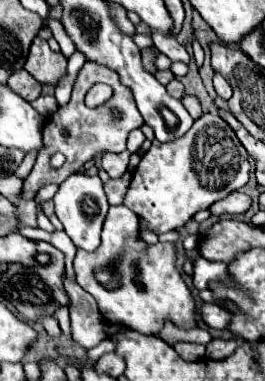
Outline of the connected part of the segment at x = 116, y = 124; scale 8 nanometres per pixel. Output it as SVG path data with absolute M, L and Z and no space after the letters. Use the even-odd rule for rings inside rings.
M87 61L75 83L73 83L73 93L71 93L71 101L65 105L65 107L59 107L51 117L49 121L45 123L43 127L43 141L45 141L45 149L37 155L37 161L35 161L35 167L33 171L29 173L29 177L23 181L23 189L21 189L21 197L23 199L31 199L37 195L37 191L43 187L43 185L49 185L49 183L55 183L59 185L63 179L67 179L71 173L83 169L85 161L93 159L93 155L97 151L111 151L111 153L119 153L119 151L125 151L125 143L127 143L127 135L129 131L137 129L143 125L143 117L141 113L137 111L137 105L135 105L135 99L133 99L133 93L131 89L125 89L125 85L119 81L119 75L113 71L113 69L107 69L105 65L95 65L95 61ZM99 81L109 81L109 85L113 87L115 95L113 99L99 107L99 109L89 109L85 103L83 103L83 97L85 93ZM57 151L61 151L67 161L63 163L63 167L59 169L51 169L51 155L55 155Z

